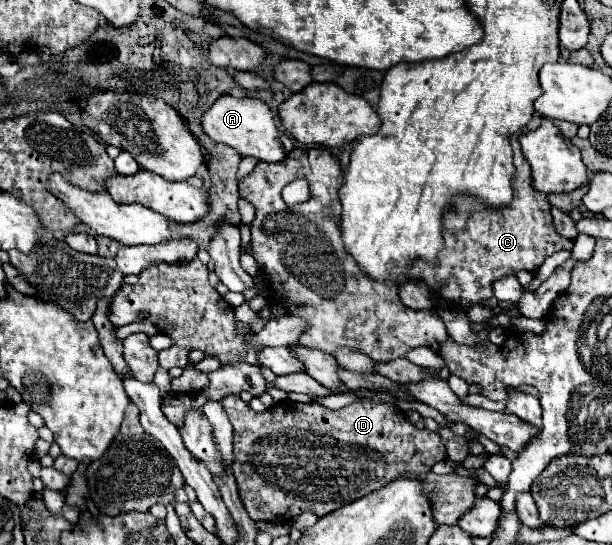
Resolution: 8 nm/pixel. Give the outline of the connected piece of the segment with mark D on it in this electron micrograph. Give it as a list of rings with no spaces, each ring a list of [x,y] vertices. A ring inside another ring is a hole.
[[[227,396],[221,404],[233,424],[235,460],[231,470],[237,480],[243,506],[253,520],[271,522],[279,518],[279,524],[289,524],[307,510],[317,516],[327,516],[349,502],[385,488],[399,476],[423,480],[435,462],[447,458],[439,432],[415,428],[399,408],[377,400],[355,400],[339,410],[329,410],[319,402],[297,404],[285,400],[285,408],[283,404],[275,404],[265,412],[255,412],[239,396]]]

